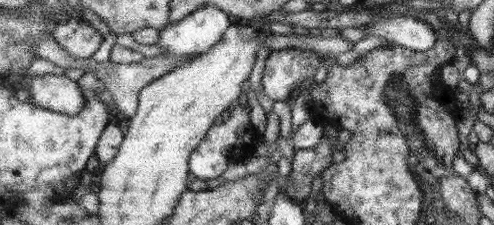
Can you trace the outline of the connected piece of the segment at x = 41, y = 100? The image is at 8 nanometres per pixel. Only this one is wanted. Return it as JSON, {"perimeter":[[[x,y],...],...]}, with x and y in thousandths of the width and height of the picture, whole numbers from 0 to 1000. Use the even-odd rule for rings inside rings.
{"perimeter":[[[89,329],[65,347],[67,467],[134,511],[162,511],[174,476],[170,387],[130,333]]]}

